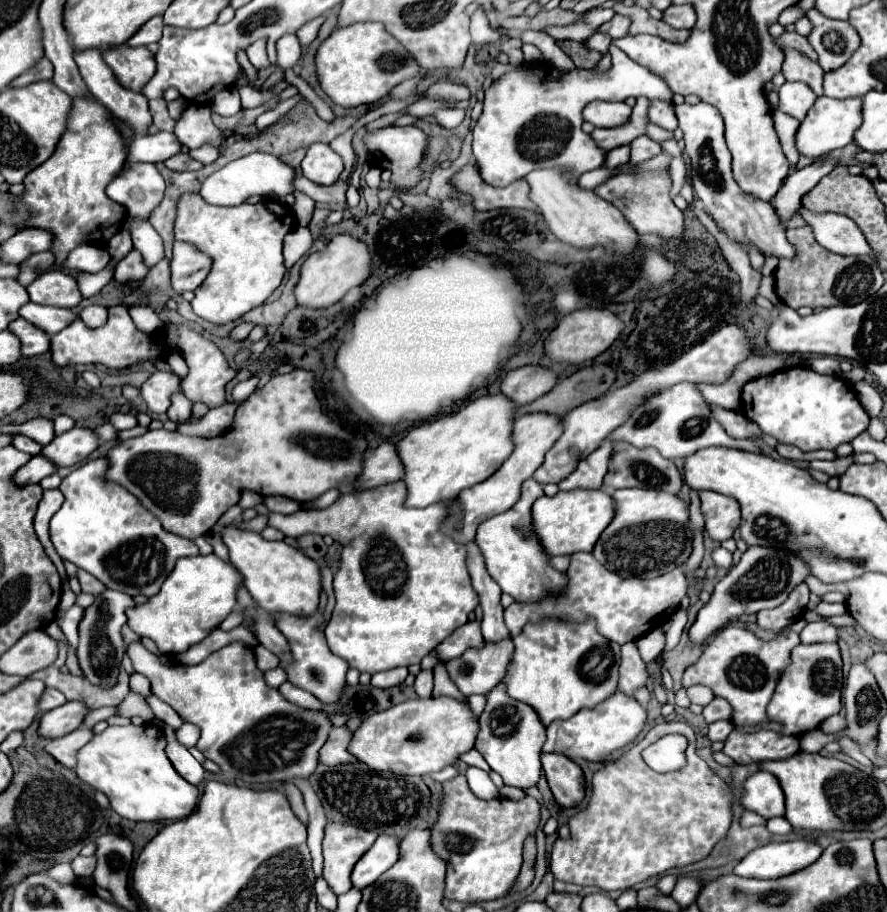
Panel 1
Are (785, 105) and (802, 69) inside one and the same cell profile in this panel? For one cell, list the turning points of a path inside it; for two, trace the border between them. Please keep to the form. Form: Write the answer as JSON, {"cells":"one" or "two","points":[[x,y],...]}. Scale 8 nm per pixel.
{"cells":"two","points":[[787,81],[805,82],[805,84],[808,84],[813,89],[813,92],[815,92],[815,94],[818,97]]}

